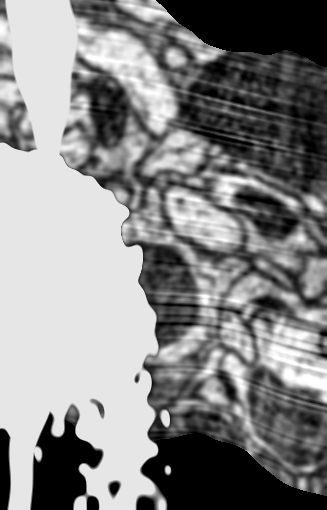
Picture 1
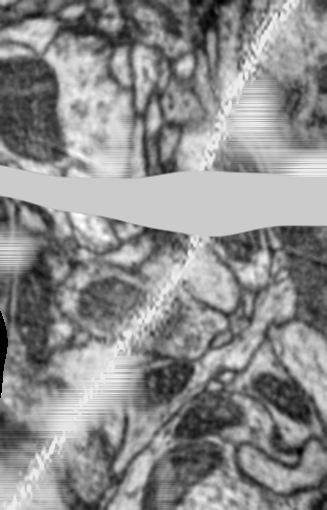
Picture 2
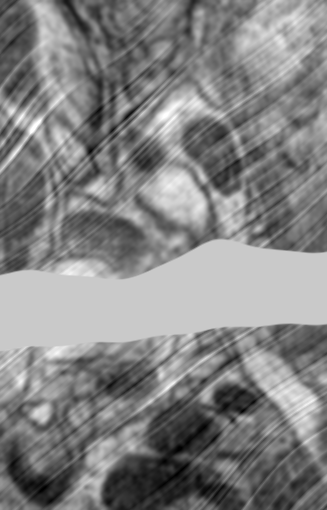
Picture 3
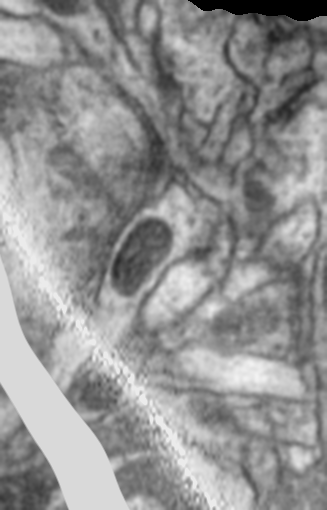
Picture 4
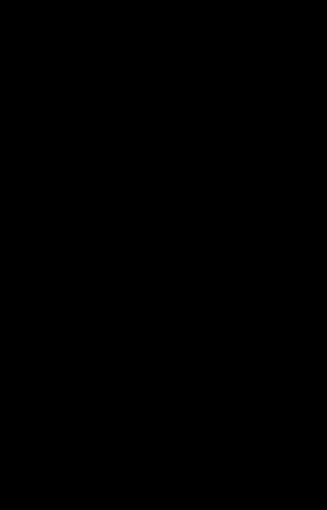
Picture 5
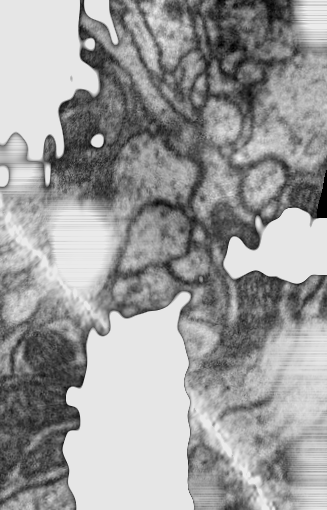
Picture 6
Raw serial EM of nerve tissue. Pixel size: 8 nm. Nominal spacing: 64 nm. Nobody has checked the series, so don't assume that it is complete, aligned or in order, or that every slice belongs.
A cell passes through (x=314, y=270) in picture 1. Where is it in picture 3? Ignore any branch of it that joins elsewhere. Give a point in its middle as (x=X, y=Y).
(x=147, y=77)

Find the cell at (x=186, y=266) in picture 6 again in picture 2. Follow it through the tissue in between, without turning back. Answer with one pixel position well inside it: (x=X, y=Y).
(x=128, y=258)

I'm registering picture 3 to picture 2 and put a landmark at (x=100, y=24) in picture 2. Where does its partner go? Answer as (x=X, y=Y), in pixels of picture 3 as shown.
(x=72, y=1)

